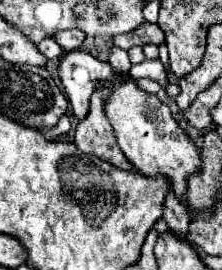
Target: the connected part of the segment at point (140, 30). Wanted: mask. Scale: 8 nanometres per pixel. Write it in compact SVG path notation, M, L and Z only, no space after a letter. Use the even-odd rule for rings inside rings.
M143 23L141 27L137 27L135 31L131 31L127 35L115 35L113 37L113 45L121 47L125 51L135 47L135 45L147 45L147 43L161 45L163 41L165 41L165 35L163 35L161 27L153 25L153 23Z

